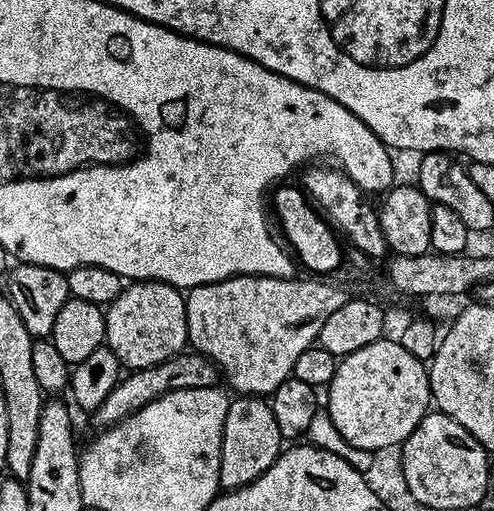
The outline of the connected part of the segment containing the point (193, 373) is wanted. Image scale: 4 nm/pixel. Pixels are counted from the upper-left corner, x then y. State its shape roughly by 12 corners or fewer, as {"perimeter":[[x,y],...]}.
{"perimeter":[[181,351],[121,376],[94,411],[116,425],[162,395],[210,389],[209,357]]}

